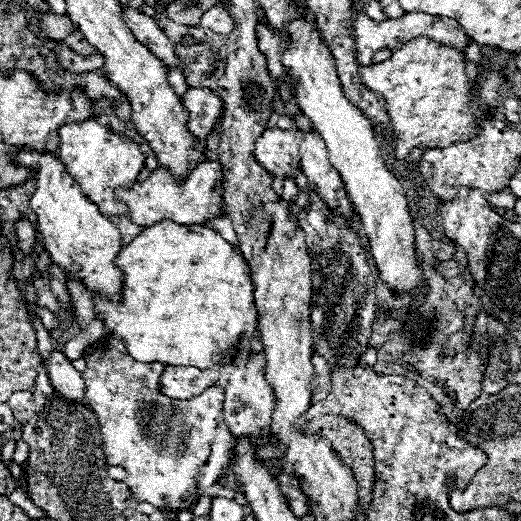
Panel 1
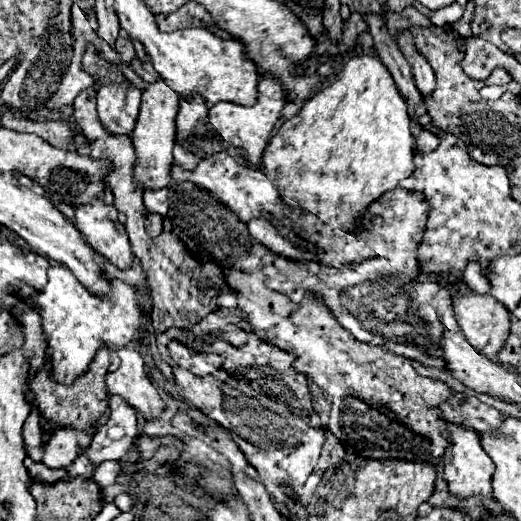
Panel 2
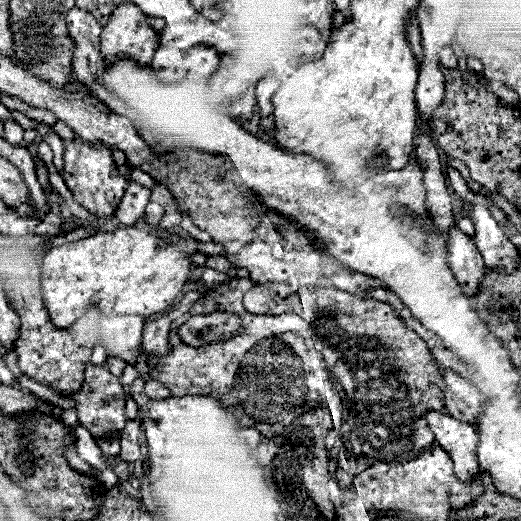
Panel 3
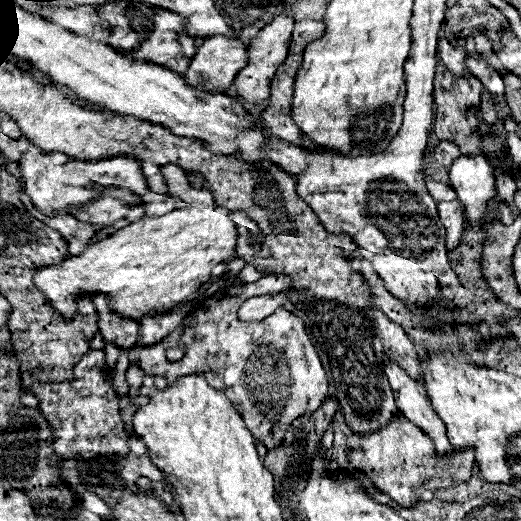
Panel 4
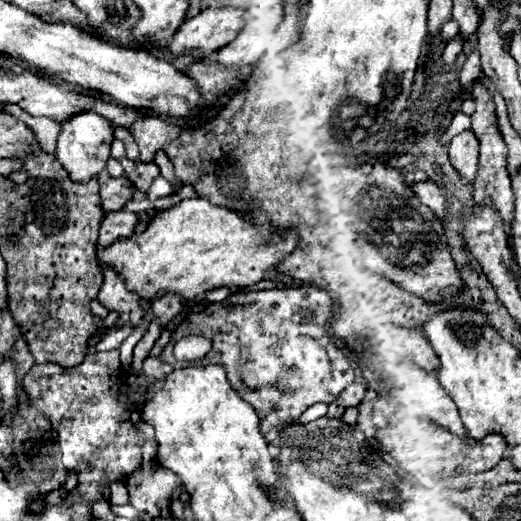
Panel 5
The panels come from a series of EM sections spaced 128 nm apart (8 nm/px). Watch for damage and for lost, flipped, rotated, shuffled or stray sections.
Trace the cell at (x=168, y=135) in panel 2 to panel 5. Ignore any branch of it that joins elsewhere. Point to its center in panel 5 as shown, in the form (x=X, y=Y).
(x=212, y=29)

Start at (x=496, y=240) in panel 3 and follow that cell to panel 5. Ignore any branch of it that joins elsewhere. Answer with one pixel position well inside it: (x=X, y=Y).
(x=463, y=151)

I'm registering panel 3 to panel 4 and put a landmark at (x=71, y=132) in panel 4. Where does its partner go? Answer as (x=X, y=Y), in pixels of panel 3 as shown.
(x=61, y=101)

